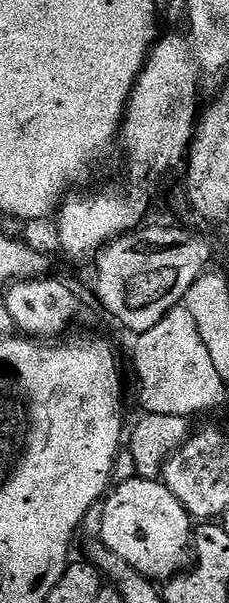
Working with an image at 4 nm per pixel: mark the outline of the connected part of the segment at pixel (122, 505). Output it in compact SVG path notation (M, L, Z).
M138 477L118 482L108 492L101 507L101 513L100 542L104 543L107 549L111 549L111 553L119 553L119 557L123 557L123 561L127 561L127 565L131 565L139 573L143 573L148 579L154 581L168 581L173 578L175 573L182 570L181 562L187 559L191 551L195 523L189 510L181 504L179 497L175 497L175 493L171 493L171 489L165 487L164 482Z

